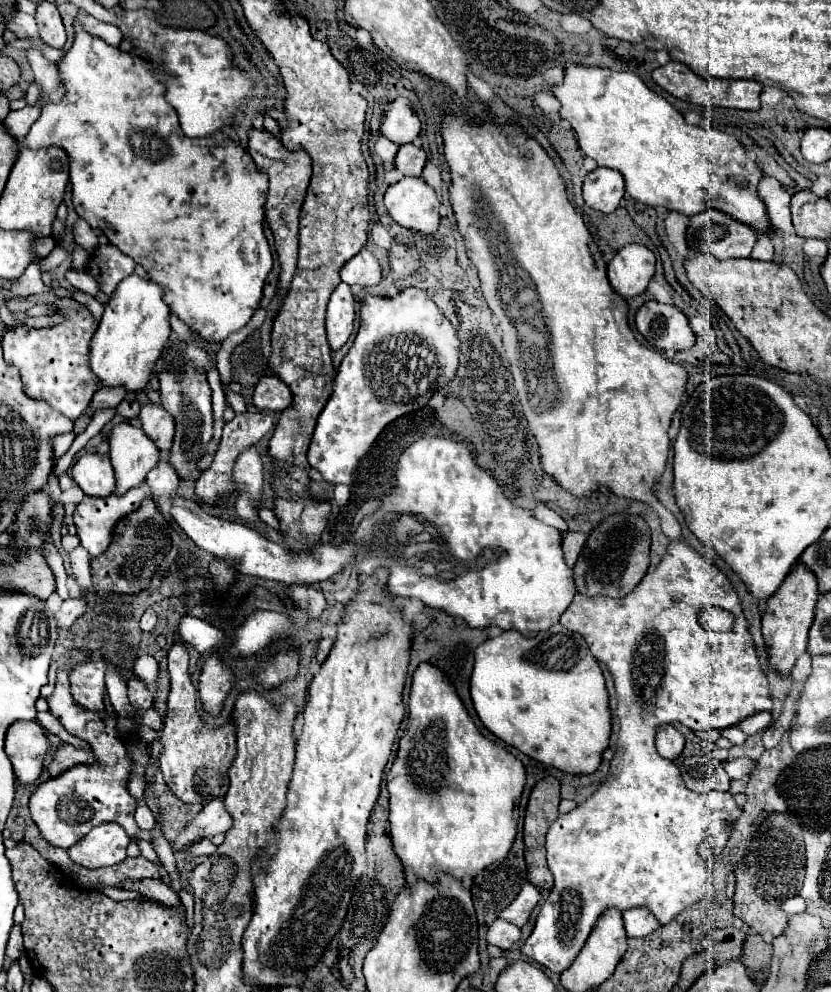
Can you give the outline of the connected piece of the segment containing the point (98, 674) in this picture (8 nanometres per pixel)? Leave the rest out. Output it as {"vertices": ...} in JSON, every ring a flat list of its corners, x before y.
{"vertices":[[92,659,84,665,78,665,70,673,72,697,78,705,90,711,104,709,104,673,106,663,102,659]]}

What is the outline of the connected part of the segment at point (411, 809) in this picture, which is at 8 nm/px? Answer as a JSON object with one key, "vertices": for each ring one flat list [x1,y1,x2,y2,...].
{"vertices":[[420,663,412,677,410,725,404,731,394,765,386,777,390,791,390,837,394,851,416,877,436,881,432,869,470,883,482,869,506,857,516,835,516,807,526,783,524,765,502,745,486,739,464,709,454,685,432,663]]}

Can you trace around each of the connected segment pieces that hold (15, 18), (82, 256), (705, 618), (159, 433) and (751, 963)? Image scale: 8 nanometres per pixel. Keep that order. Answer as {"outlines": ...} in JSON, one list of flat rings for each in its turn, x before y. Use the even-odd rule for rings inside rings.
{"outlines":[[[14,13,8,21,6,21,6,27,16,33,18,37,30,37,30,39,36,39,40,41,40,35,38,35,38,27,36,27,36,21,32,15,26,15,26,13]],[[74,245,74,251,72,251,72,267,74,269,84,269,86,267,86,261,88,261,88,251,82,249,80,245]],[[708,609,700,615,700,623,710,631,726,631,732,627,732,617,720,609]],[[154,403,144,405,140,411,140,421,142,421,142,429,156,443,158,449,168,451,172,447,174,419,162,405,154,405]],[[752,935,744,941,744,947,742,947,742,963,752,969,752,971,758,971,758,969,764,969,768,967,770,963,770,957,772,957,772,945,770,941,766,941,764,937,760,935]]]}

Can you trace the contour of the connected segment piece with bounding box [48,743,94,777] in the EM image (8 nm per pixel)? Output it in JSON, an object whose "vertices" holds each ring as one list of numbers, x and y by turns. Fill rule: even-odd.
{"vertices":[[60,743,52,763,48,765,48,771,50,771,52,777,56,777,62,771,66,771,68,767,78,765,78,763,94,763,94,755,90,751,86,751,86,749,72,747,70,743]]}

